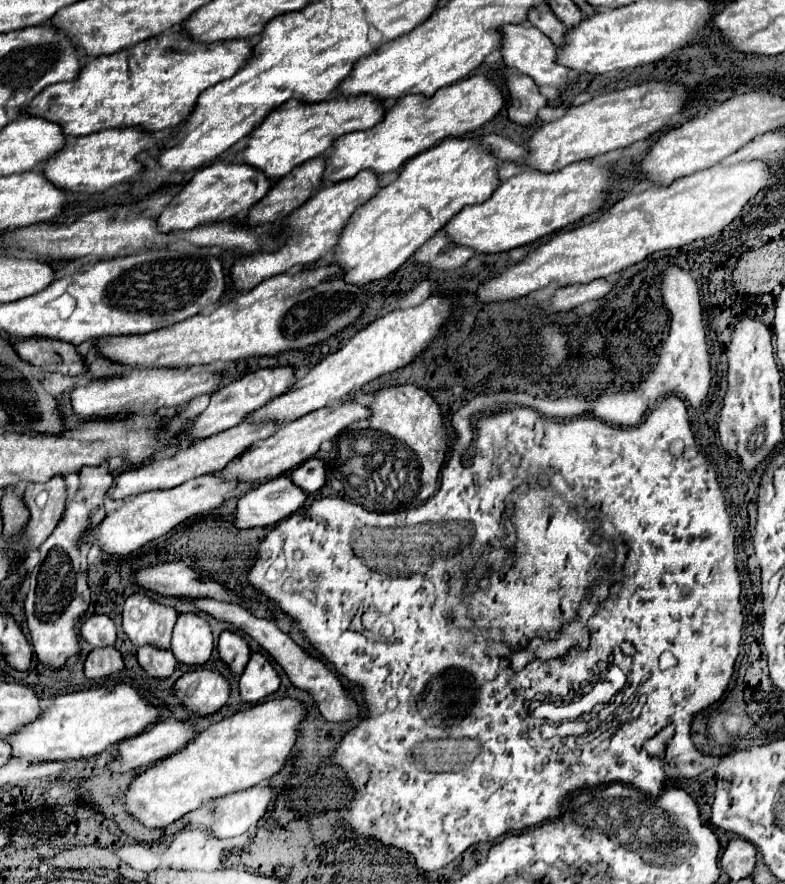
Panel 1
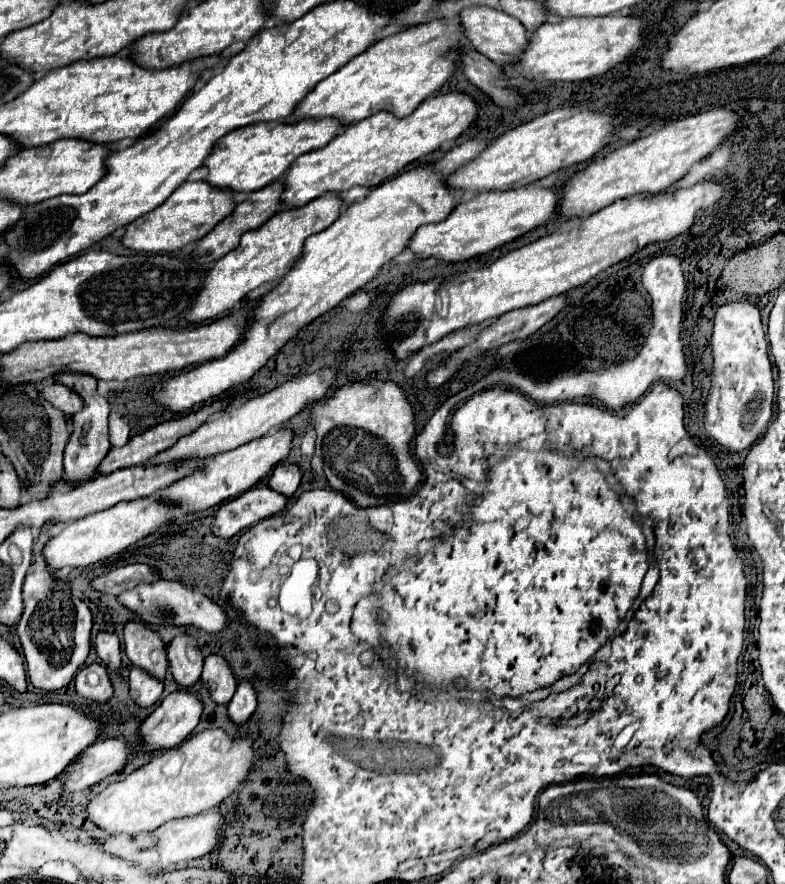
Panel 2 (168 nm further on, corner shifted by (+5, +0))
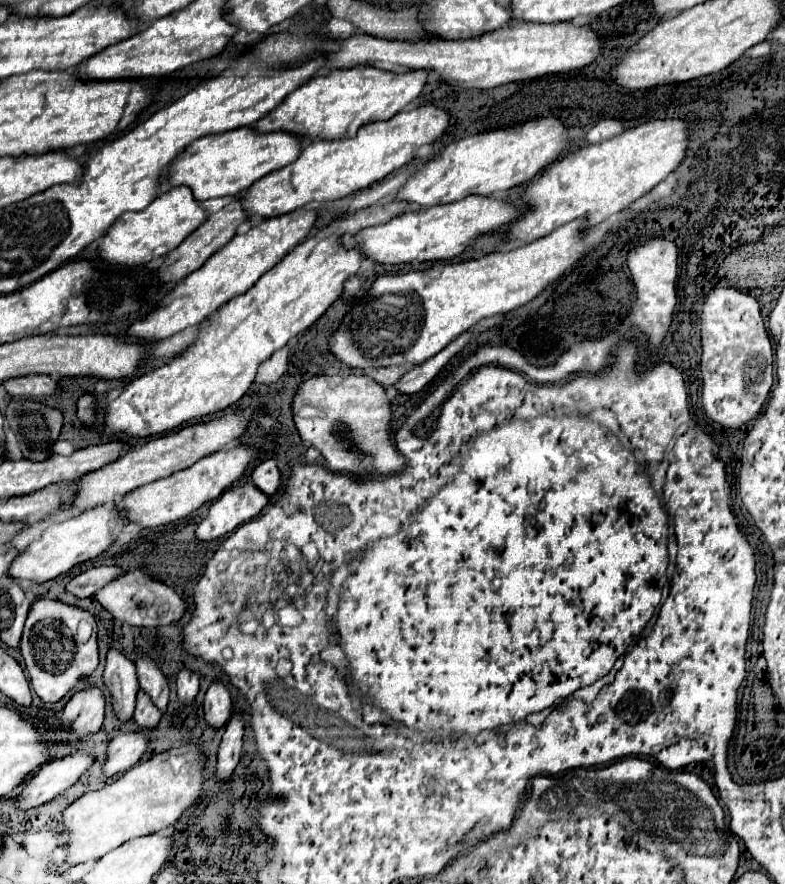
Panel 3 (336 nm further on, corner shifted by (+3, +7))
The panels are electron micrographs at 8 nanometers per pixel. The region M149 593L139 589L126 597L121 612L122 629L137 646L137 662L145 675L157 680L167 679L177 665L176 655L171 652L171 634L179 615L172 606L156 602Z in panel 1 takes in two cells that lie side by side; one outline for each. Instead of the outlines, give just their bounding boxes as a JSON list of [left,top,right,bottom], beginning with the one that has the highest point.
[[122,590,178,648],[137,644,177,679]]

